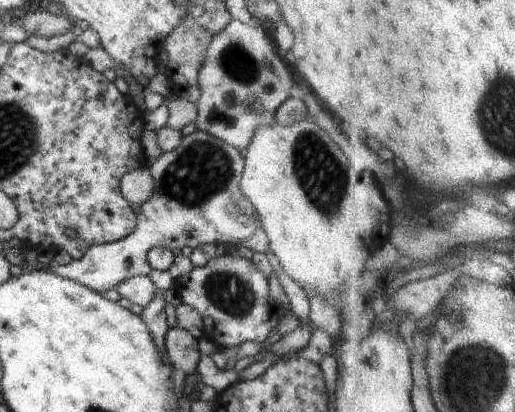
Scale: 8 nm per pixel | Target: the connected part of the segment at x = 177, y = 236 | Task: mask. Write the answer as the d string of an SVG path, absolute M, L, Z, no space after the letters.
M197 131L184 136L176 149L163 153L157 161L150 164L149 171L154 181L154 191L150 201L140 205L140 213L136 214L138 225L133 234L109 244L91 247L79 260L72 260L66 265L51 263L44 269L48 273L75 281L100 294L116 289L122 281L132 277L149 276L147 255L154 247L164 247L172 252L176 249L188 251L202 243L224 243L227 248L242 245L252 249L254 253L268 253L268 238L262 229L258 213L250 200L240 191L239 181L244 168L244 158L240 150L233 145L228 145L206 132Z

